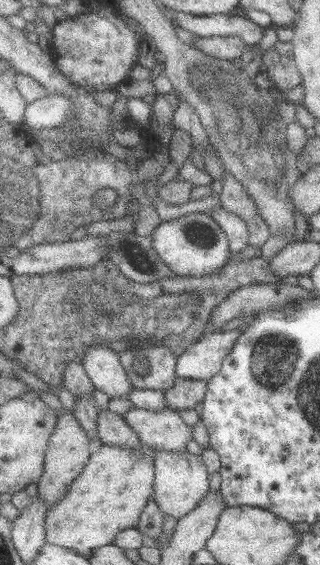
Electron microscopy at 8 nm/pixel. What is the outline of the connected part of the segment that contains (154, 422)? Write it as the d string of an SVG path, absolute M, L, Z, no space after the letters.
M134 407L125 415L125 421L134 429L144 445L154 447L158 451L179 451L186 448L186 442L192 440L192 428L182 420L177 410L146 410Z

